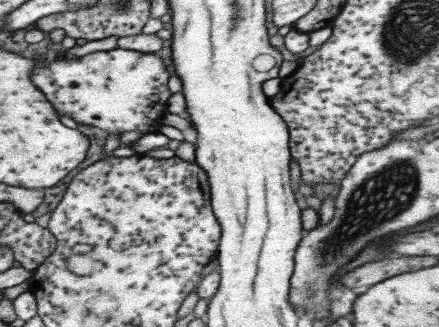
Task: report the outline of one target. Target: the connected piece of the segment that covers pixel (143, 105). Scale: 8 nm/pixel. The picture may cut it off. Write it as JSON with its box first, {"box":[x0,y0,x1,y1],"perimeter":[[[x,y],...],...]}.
{"box":[34,47,172,134],"perimeter":[[[117,47],[48,65],[41,64],[42,57],[34,61],[37,61],[34,83],[50,95],[52,103],[58,103],[62,115],[72,115],[82,124],[100,127],[110,134],[129,131],[149,134],[159,128],[162,115],[168,111],[172,97],[168,87],[170,70],[165,59],[154,53]]]}

